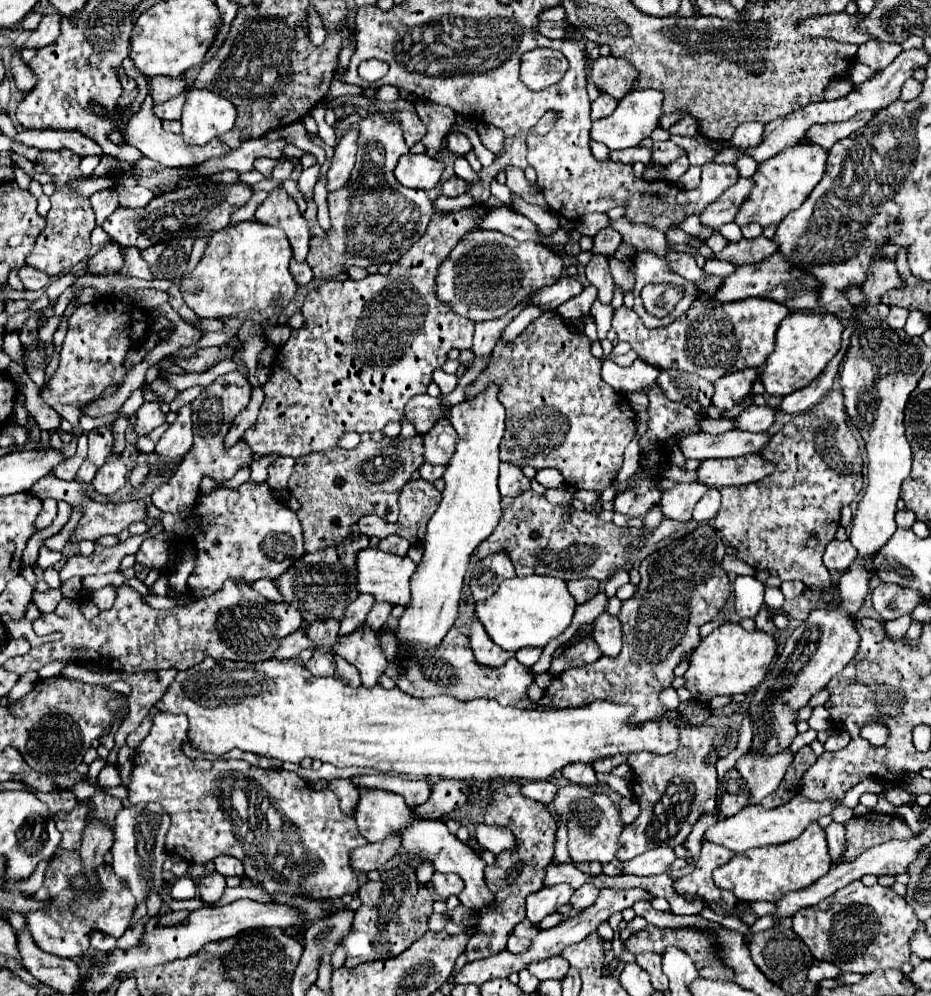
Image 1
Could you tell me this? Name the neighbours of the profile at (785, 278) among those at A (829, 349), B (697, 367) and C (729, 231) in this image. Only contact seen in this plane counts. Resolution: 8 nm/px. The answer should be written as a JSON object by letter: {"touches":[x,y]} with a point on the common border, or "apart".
{"A":{"touches":[802,310]},"B":{"touches":[739,300]},"C":"apart"}

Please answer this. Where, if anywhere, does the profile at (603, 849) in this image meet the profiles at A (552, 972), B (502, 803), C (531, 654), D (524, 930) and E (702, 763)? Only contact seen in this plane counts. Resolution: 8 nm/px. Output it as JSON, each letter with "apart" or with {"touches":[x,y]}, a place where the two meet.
{"A":"apart","B":{"touches":[550,814]},"C":"apart","D":"apart","E":{"touches":[618,842]}}

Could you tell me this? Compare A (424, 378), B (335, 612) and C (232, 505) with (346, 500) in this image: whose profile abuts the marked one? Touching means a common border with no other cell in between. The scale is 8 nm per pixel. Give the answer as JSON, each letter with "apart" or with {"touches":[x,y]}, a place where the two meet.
{"A":{"touches":[316,452]},"B":{"touches":[330,547]},"C":{"touches":[302,531]}}

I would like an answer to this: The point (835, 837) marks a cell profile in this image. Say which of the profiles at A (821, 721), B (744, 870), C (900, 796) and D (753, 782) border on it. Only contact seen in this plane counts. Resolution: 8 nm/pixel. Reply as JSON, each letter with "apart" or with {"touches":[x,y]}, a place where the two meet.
{"A":"apart","B":{"touches":[827,847]},"C":"apart","D":"apart"}

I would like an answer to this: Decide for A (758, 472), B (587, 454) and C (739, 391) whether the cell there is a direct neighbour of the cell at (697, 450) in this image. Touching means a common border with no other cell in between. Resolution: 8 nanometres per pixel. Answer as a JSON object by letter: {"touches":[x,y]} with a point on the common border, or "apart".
{"A":{"touches":[726,457]},"B":"apart","C":"apart"}

